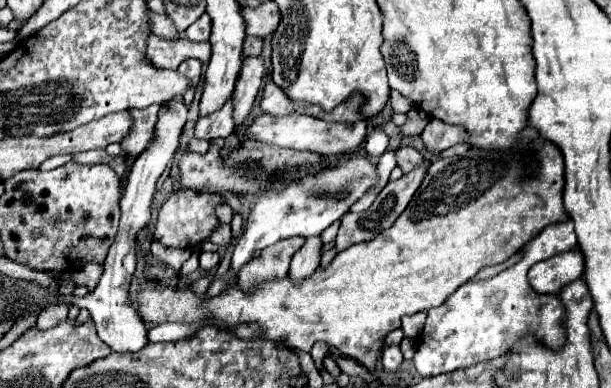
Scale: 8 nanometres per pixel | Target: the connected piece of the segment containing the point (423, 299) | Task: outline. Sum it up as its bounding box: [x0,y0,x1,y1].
[138,139,568,371]

